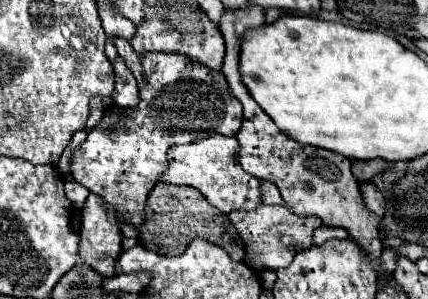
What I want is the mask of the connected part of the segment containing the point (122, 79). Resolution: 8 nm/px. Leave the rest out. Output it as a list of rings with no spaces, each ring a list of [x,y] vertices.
[[[118,56],[114,62],[114,74],[116,74],[116,86],[114,86],[114,102],[118,106],[136,106],[138,104],[138,86],[134,74],[130,74],[130,68],[122,62]]]

